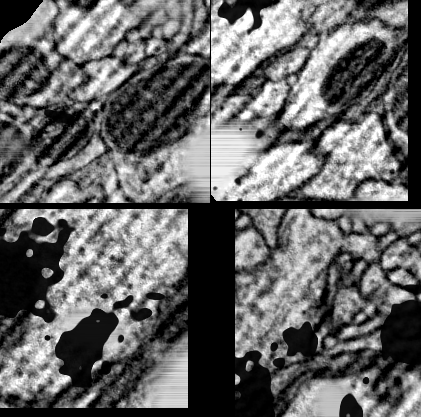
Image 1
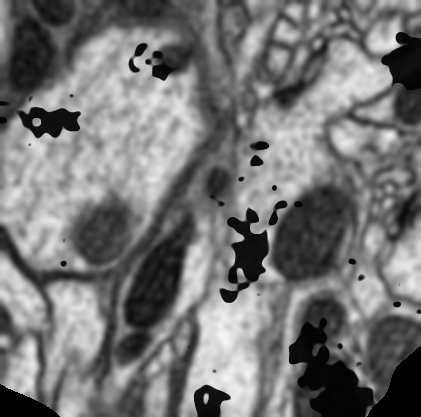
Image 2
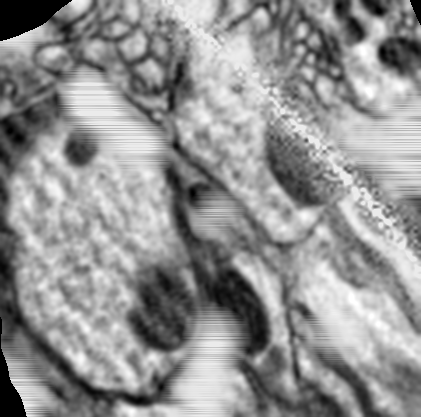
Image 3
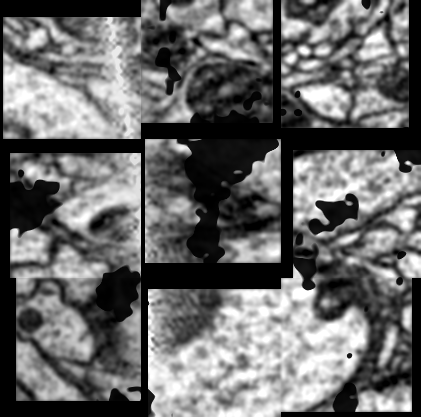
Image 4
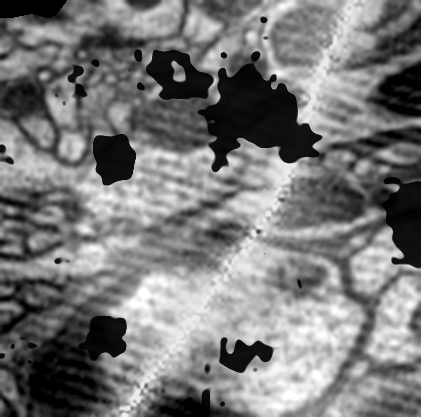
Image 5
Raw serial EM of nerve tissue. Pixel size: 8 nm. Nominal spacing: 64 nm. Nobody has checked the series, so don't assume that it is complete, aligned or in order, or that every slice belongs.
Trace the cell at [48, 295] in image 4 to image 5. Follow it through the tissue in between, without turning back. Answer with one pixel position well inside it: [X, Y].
[406, 319]

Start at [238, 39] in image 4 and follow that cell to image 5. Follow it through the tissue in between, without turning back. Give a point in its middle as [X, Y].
[200, 29]

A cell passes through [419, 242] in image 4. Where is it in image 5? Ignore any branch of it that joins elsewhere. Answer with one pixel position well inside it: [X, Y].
[14, 248]

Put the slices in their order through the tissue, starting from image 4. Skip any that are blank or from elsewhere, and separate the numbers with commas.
4, 1, 3, 2, 5

